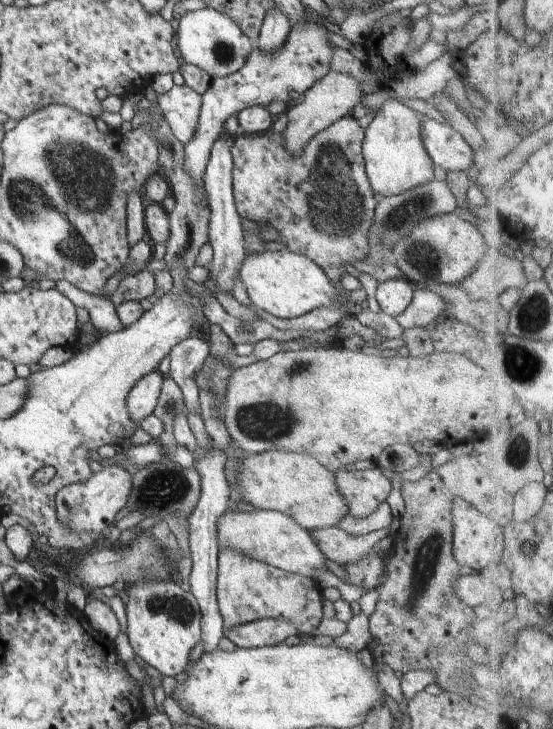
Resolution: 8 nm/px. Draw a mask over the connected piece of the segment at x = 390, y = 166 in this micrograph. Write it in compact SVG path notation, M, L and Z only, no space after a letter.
M401 99L384 101L374 112L373 121L365 129L362 152L365 171L377 197L402 194L434 179L435 162L421 139L423 116L404 104Z

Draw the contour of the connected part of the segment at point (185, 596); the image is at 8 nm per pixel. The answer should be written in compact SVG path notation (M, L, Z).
M138 581L123 594L128 629L126 634L134 653L164 677L186 670L190 651L202 640L201 613L196 598L182 590L180 582Z

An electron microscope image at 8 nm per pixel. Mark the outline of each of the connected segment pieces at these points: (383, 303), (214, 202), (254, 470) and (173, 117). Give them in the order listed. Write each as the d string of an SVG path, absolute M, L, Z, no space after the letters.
M406 278L387 279L378 283L376 300L382 312L392 318L402 314L410 304L415 288Z
M223 131L222 135L214 142L211 150L210 160L206 166L204 174L204 188L208 194L208 206L210 210L209 219L209 242L214 249L214 259L209 264L214 282L218 286L219 292L232 292L234 282L239 277L239 270L245 260L243 227L241 218L238 215L235 206L233 194L234 162L231 148L226 145L227 132Z
M270 450L264 454L248 455L242 460L238 472L240 478L236 478L236 484L249 504L259 510L292 516L309 532L337 526L349 515L350 508L336 486L335 472L308 454Z
M175 86L166 94L157 96L160 113L166 118L172 133L186 144L194 138L202 98L190 86Z

